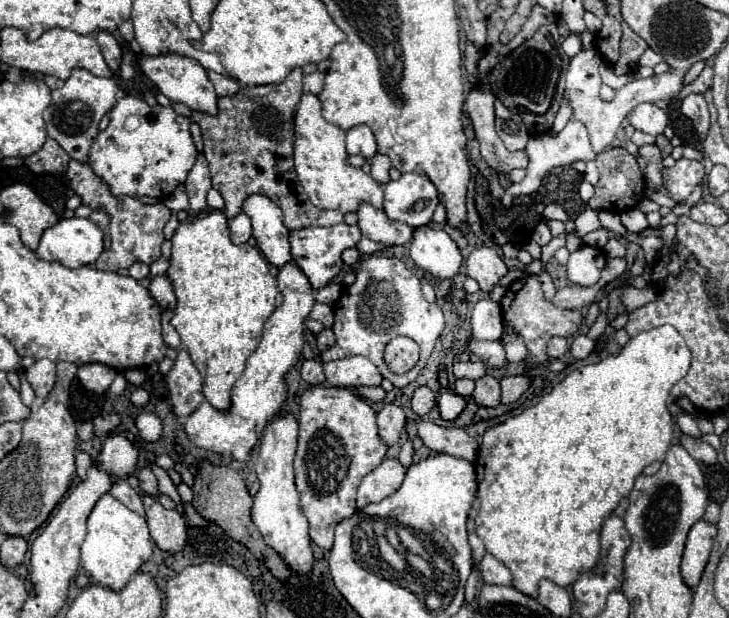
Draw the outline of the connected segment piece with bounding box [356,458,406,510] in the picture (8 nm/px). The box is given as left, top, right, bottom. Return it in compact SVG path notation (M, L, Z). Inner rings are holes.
M386 458L376 470L366 474L362 478L362 484L358 488L358 500L356 508L364 508L370 502L380 502L392 492L396 492L402 486L406 468L396 458Z

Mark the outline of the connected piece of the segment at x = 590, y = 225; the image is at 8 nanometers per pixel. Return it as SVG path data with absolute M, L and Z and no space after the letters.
M588 208L586 212L582 212L582 214L576 218L576 234L578 234L580 238L584 238L588 232L598 230L598 228L602 228L602 224L600 224L600 220L598 220L598 216L596 216L596 210L592 210L592 208Z

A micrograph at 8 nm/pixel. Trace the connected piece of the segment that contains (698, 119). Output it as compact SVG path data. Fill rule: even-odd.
M690 94L682 100L682 114L694 122L694 130L698 136L706 136L710 128L710 112L702 94Z

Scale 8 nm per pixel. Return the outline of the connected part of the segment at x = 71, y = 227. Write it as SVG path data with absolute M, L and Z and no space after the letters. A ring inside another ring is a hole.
M68 218L68 220L60 220L56 226L48 228L42 234L40 246L36 250L36 254L42 260L48 262L60 262L66 268L80 268L86 264L94 264L100 254L104 252L104 232L98 224L94 224L90 218Z

